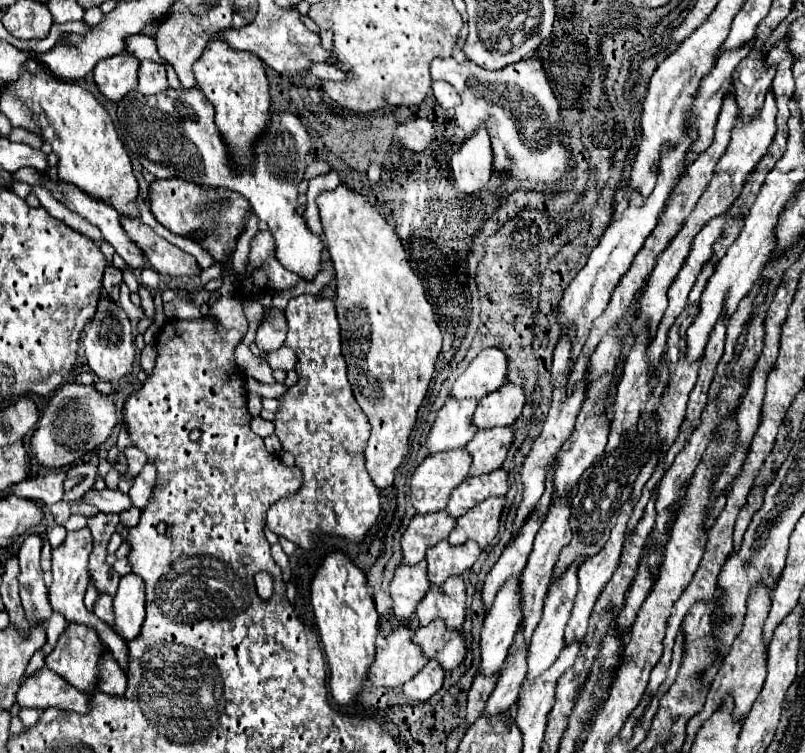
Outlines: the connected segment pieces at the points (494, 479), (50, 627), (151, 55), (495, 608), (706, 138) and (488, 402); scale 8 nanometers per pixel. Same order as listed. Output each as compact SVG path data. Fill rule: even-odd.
M497 469L487 475L467 477L453 493L447 505L447 511L453 517L461 517L473 505L485 501L491 495L505 495L509 491L509 477L505 469Z
M53 613L53 617L51 617L49 623L47 623L47 645L45 645L47 651L53 649L53 645L57 643L57 639L59 639L59 635L65 631L65 627L67 627L65 617L59 615L59 613Z
M133 35L127 39L127 49L129 53L133 53L137 59L149 59L149 61L155 61L159 65L165 65L165 59L161 59L161 55L157 53L157 45L151 37L147 35Z
M509 579L487 611L481 631L479 675L491 677L501 669L507 649L521 623L521 579Z
M755 39L749 41L749 47L737 47L737 51L723 51L723 53L719 55L719 59L717 59L715 69L713 69L707 77L703 77L703 81L701 81L701 85L699 85L699 91L697 91L697 95L695 95L693 107L691 107L691 111L689 111L689 125L697 127L699 139L697 139L697 141L693 143L693 147L689 149L689 153L687 153L687 163L693 163L693 161L697 159L697 155L699 155L701 151L705 151L705 147L709 147L709 143L713 141L715 123L717 123L717 117L719 117L719 109L721 109L723 95L729 93L733 71L735 71L735 67L751 53L753 45L755 45Z
M505 383L497 391L479 401L473 423L479 429L493 429L499 425L513 425L527 403L527 397L519 385Z

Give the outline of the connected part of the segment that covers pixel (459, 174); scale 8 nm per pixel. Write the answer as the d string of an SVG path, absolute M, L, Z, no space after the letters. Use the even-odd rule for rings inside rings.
M483 127L467 139L451 157L451 171L455 175L457 189L463 197L477 197L487 191L487 183L493 171L491 143Z

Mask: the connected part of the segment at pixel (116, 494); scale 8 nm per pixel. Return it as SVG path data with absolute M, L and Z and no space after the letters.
M91 489L87 495L85 495L85 501L95 505L101 513L123 513L127 509L133 507L129 495L121 493L119 489L101 489L101 491L95 491Z

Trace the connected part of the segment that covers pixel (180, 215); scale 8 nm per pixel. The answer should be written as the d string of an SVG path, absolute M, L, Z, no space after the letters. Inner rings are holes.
M165 179L165 181L155 181L151 185L151 193L149 193L149 203L151 203L151 211L155 215L155 219L167 227L171 233L187 237L189 235L197 235L197 231L205 231L205 243L201 245L217 263L221 263L223 259L227 259L237 245L237 239L243 231L243 223L245 223L245 215L249 211L249 201L243 195L237 195L233 191L227 189L201 189L199 185L193 185L189 181L173 181L173 179ZM221 201L219 209L209 207L209 203Z

